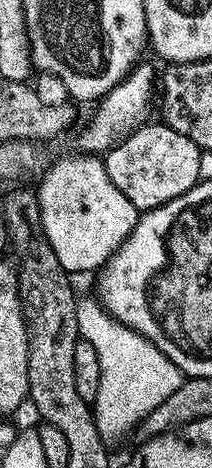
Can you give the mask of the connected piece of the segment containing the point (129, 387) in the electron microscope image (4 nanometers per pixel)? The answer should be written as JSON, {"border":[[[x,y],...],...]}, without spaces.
{"border":[[[82,299],[78,303],[77,330],[84,339],[91,342],[91,346],[95,346],[99,354],[99,390],[96,398],[91,401],[95,426],[103,441],[121,440],[132,428],[134,431],[140,426],[157,406],[167,402],[167,398],[171,398],[175,390],[179,390],[183,373],[147,337],[140,332],[132,332],[125,324],[118,324],[102,311],[94,299]]]}

